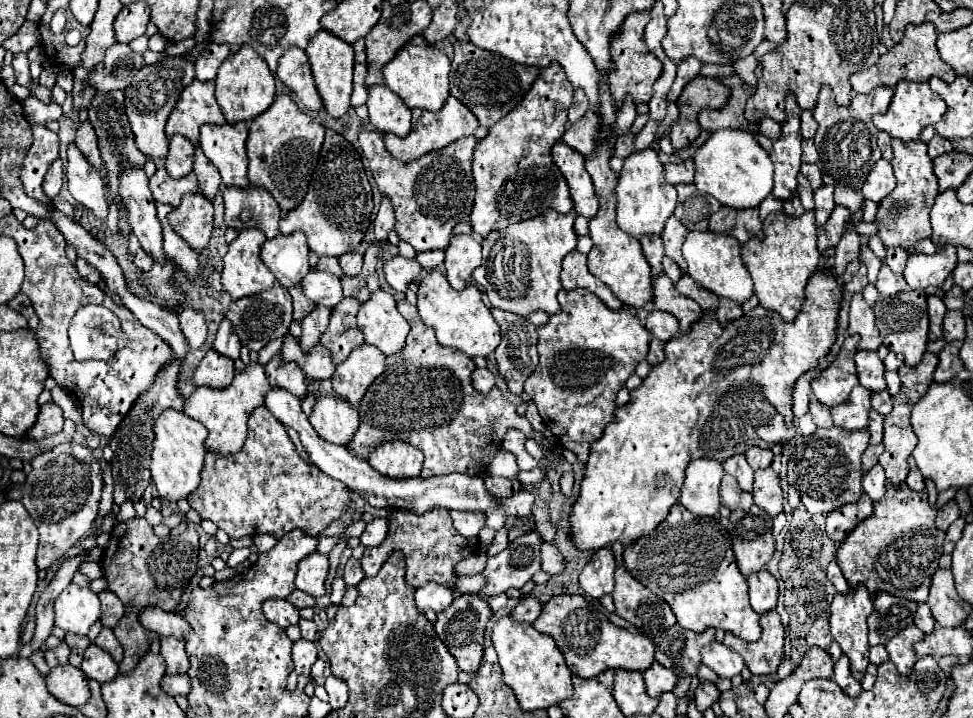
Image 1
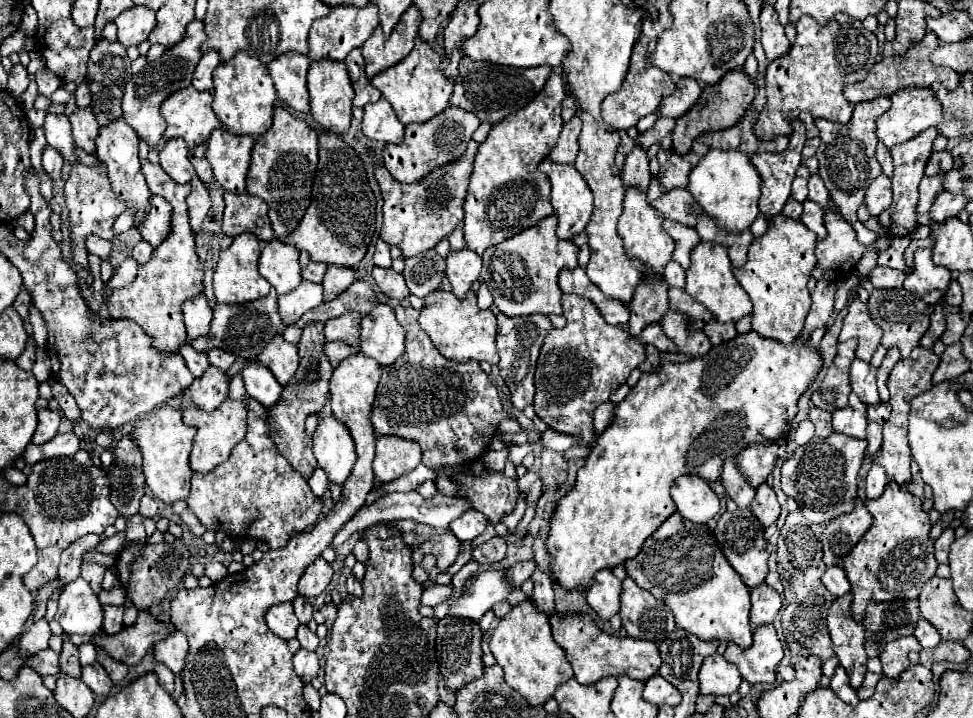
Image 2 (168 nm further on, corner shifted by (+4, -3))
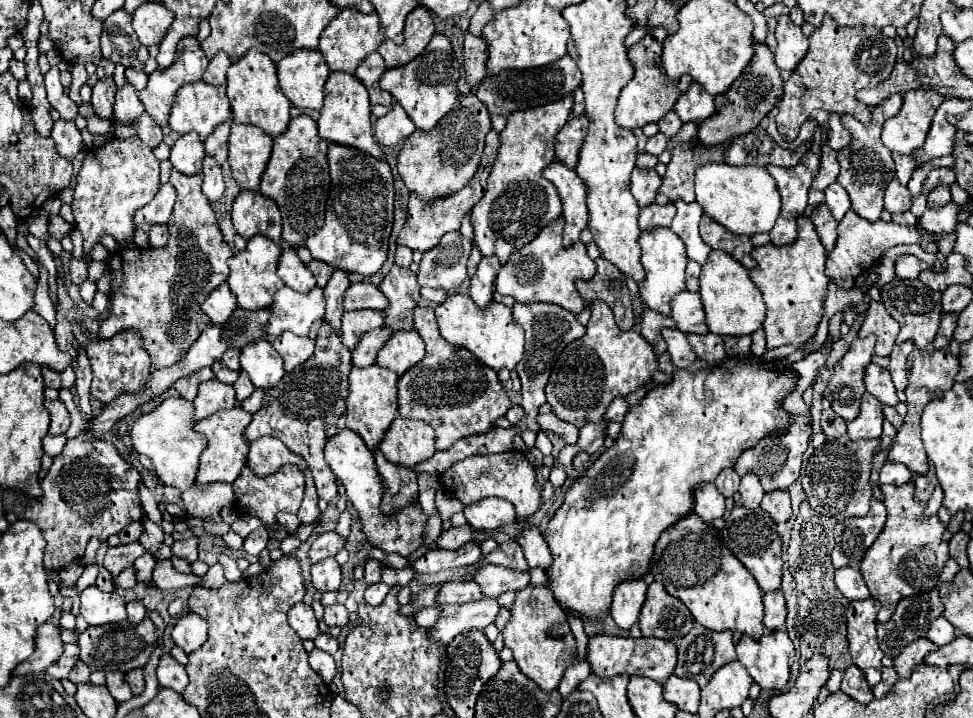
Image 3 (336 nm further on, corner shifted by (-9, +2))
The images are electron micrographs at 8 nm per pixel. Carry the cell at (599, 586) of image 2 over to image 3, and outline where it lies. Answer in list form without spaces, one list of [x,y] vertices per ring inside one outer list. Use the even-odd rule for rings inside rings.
[[[643,579],[623,581],[613,591],[613,603],[609,613],[621,629],[629,629],[637,621],[641,605],[645,601],[645,591],[647,591],[647,585]]]

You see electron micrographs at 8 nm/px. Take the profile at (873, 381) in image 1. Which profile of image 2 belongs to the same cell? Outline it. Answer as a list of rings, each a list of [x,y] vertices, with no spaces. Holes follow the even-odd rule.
[[[854,360],[850,368],[850,386],[858,398],[864,398],[866,404],[880,404],[880,396],[876,390],[876,368],[868,362]]]

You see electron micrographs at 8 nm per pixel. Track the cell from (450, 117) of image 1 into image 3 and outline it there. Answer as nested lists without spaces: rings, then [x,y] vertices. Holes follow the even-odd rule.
[[[475,93],[463,95],[457,109],[441,117],[441,121],[429,133],[417,129],[399,151],[397,169],[407,189],[415,191],[423,201],[435,201],[465,187],[477,171],[483,155],[483,141],[489,131],[491,117],[485,105],[475,97]]]

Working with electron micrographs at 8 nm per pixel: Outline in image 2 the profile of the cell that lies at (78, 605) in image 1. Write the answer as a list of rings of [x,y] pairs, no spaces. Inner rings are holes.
[[[78,578],[70,582],[58,598],[56,620],[66,634],[98,634],[102,630],[104,612],[98,596],[92,592],[86,580]]]

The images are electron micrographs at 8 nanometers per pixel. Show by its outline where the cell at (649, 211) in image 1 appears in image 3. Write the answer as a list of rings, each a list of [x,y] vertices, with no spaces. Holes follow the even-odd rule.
[[[669,227],[667,229],[641,231],[637,241],[639,241],[639,247],[641,247],[641,263],[643,263],[643,269],[645,269],[645,281],[639,285],[641,299],[653,311],[669,315],[671,313],[671,305],[669,305],[671,299],[685,289],[687,253],[685,253],[683,241]]]

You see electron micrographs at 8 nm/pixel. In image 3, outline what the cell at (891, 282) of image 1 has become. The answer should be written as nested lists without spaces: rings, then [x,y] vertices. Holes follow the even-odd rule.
[[[901,255],[895,261],[895,275],[899,279],[917,279],[919,273],[923,270],[933,270],[933,268],[924,261],[919,261],[913,255]]]

